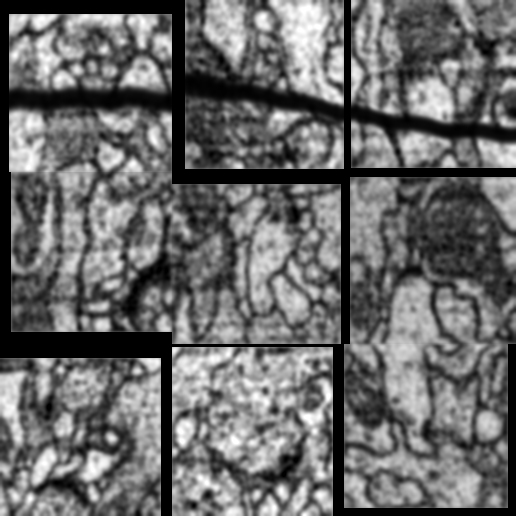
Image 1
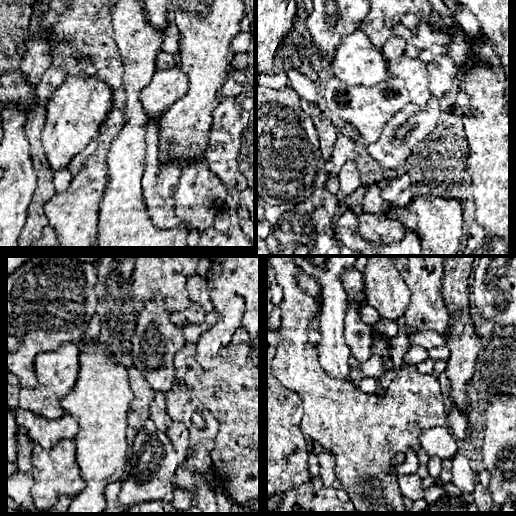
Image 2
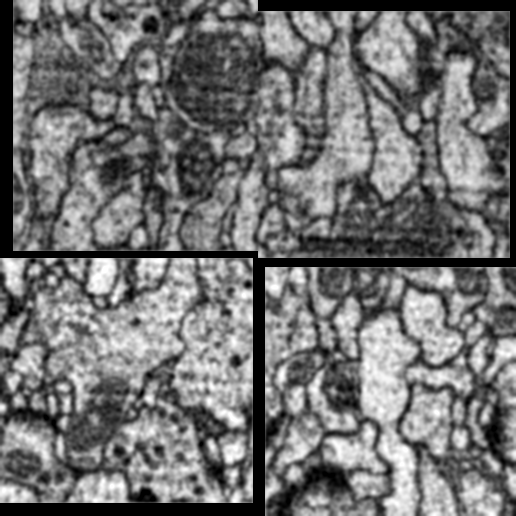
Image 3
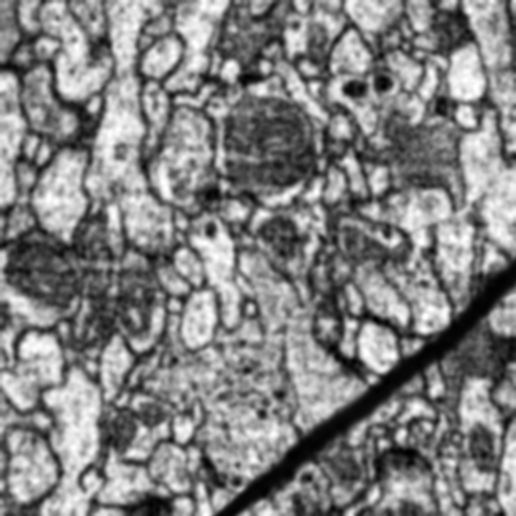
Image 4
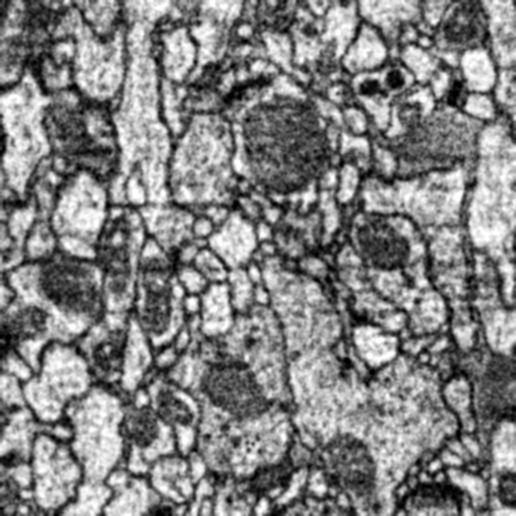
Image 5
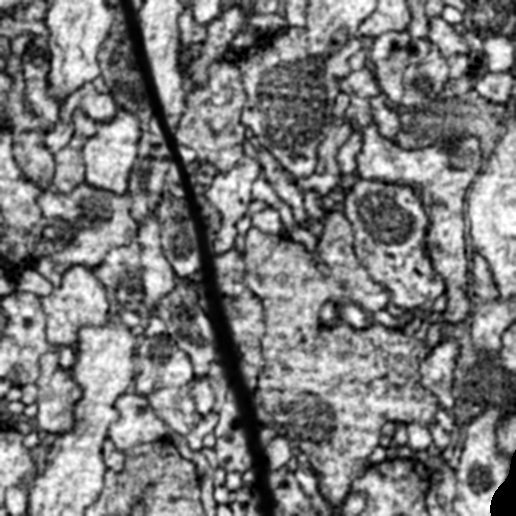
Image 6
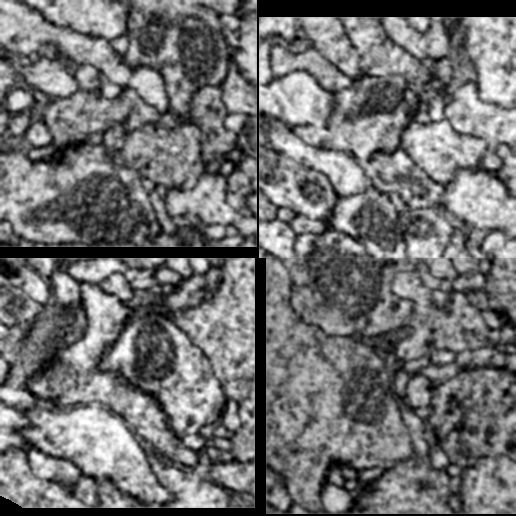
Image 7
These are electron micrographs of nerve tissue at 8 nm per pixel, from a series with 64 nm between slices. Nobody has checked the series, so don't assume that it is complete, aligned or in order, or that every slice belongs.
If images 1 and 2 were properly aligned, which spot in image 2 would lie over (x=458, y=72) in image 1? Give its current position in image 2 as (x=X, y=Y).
(x=38, y=98)

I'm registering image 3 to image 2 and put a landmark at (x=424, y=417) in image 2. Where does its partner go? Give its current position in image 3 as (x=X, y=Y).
(x=51, y=333)

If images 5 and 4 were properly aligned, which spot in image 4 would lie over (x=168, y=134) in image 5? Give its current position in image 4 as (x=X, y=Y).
(x=150, y=125)

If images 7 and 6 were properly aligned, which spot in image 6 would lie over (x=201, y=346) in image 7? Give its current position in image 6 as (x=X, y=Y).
(x=353, y=258)

